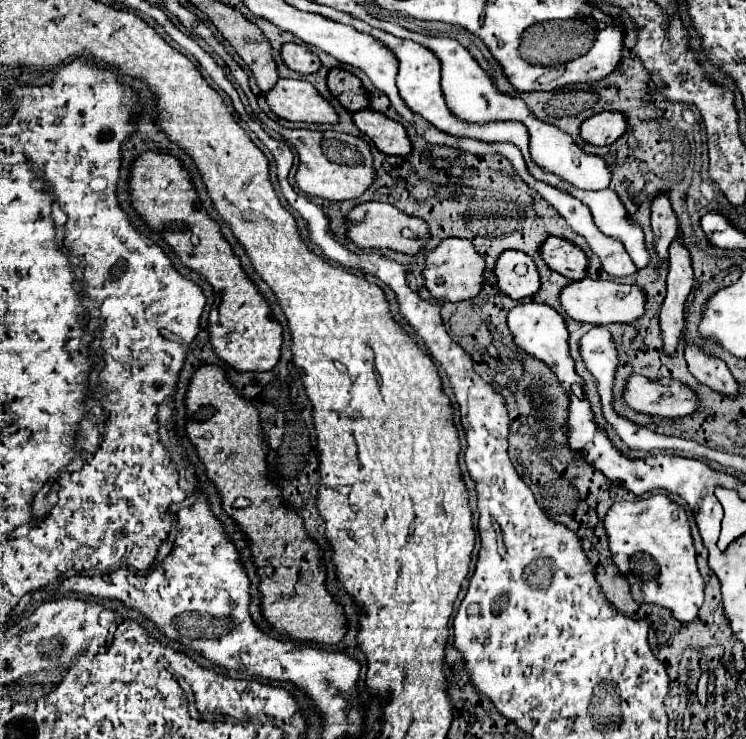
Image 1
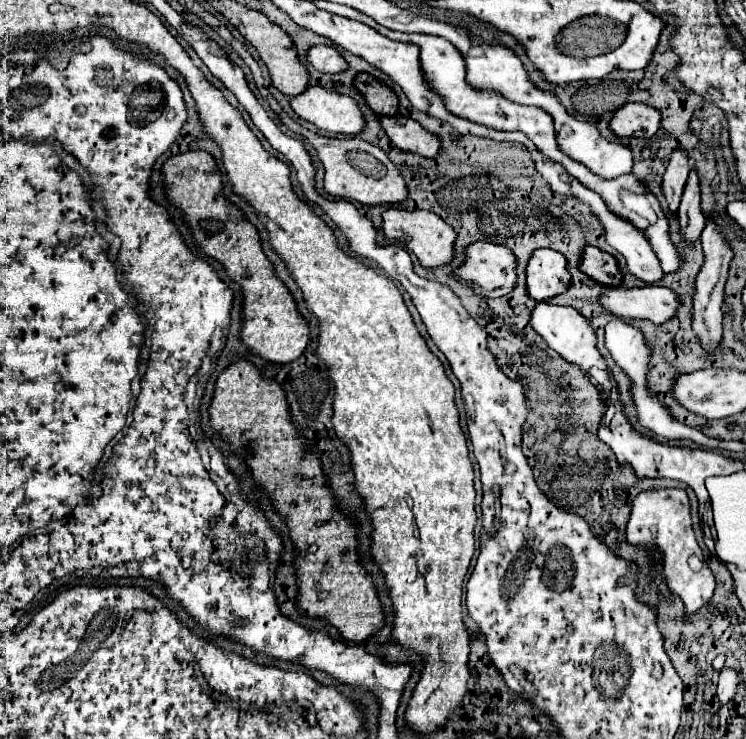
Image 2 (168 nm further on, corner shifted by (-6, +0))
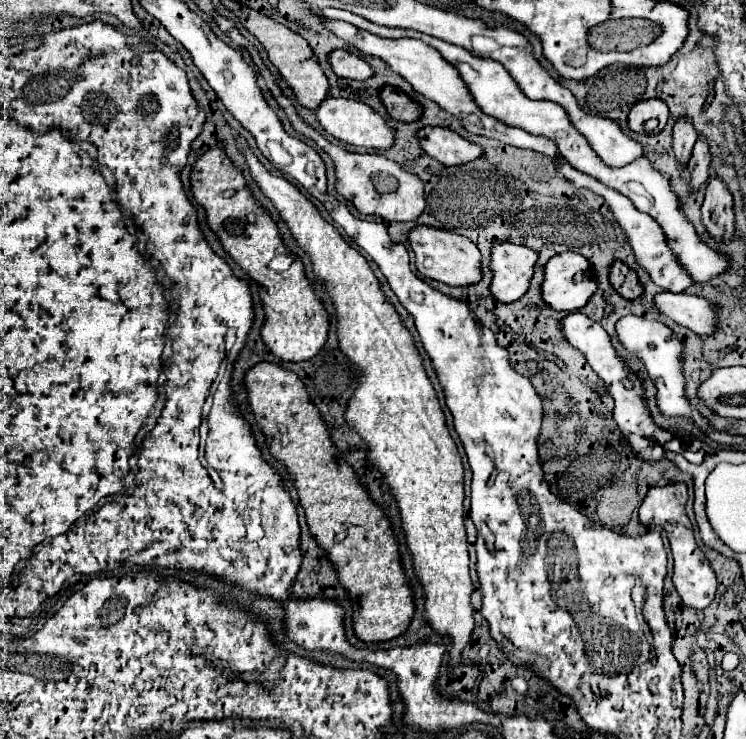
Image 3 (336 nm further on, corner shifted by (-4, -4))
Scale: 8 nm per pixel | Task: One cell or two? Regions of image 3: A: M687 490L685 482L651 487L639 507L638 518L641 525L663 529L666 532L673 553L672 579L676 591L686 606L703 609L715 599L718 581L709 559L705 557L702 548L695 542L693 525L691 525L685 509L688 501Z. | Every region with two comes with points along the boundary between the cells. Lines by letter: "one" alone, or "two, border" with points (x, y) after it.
A: one

